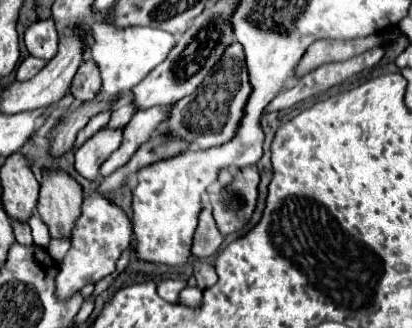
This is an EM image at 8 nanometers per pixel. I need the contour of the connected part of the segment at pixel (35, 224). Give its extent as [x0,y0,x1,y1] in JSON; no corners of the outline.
[27,214,51,248]

